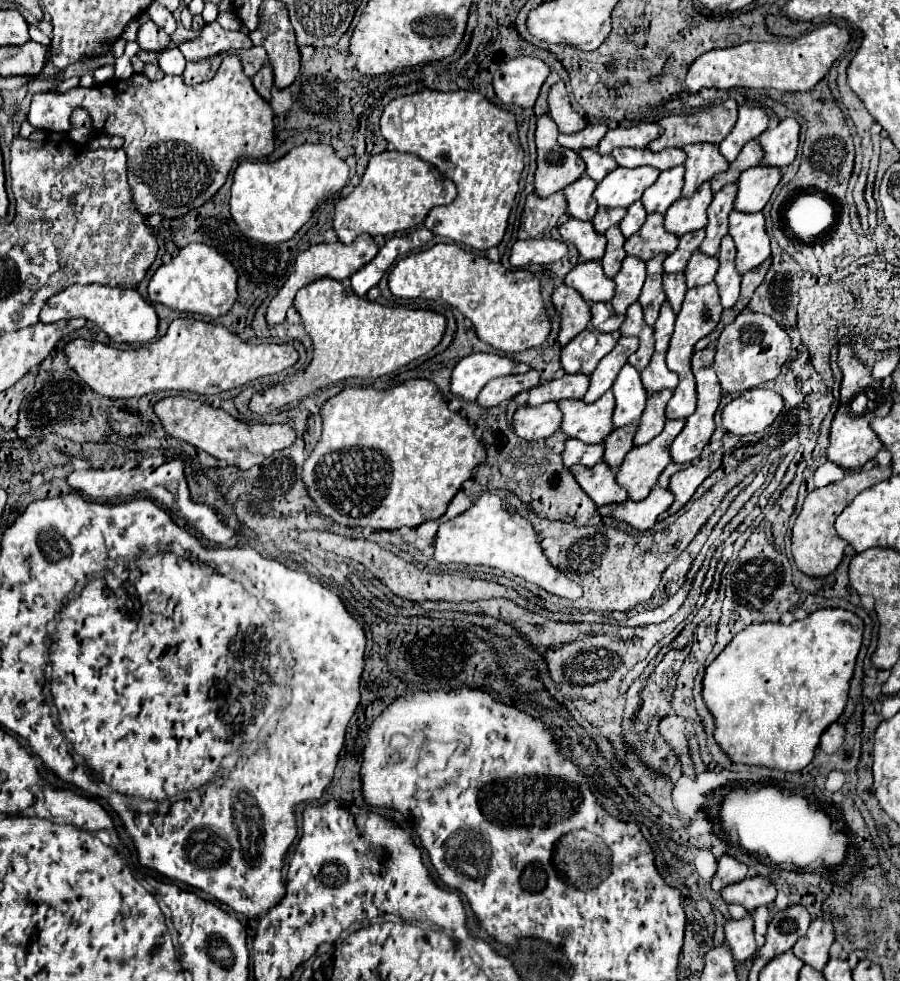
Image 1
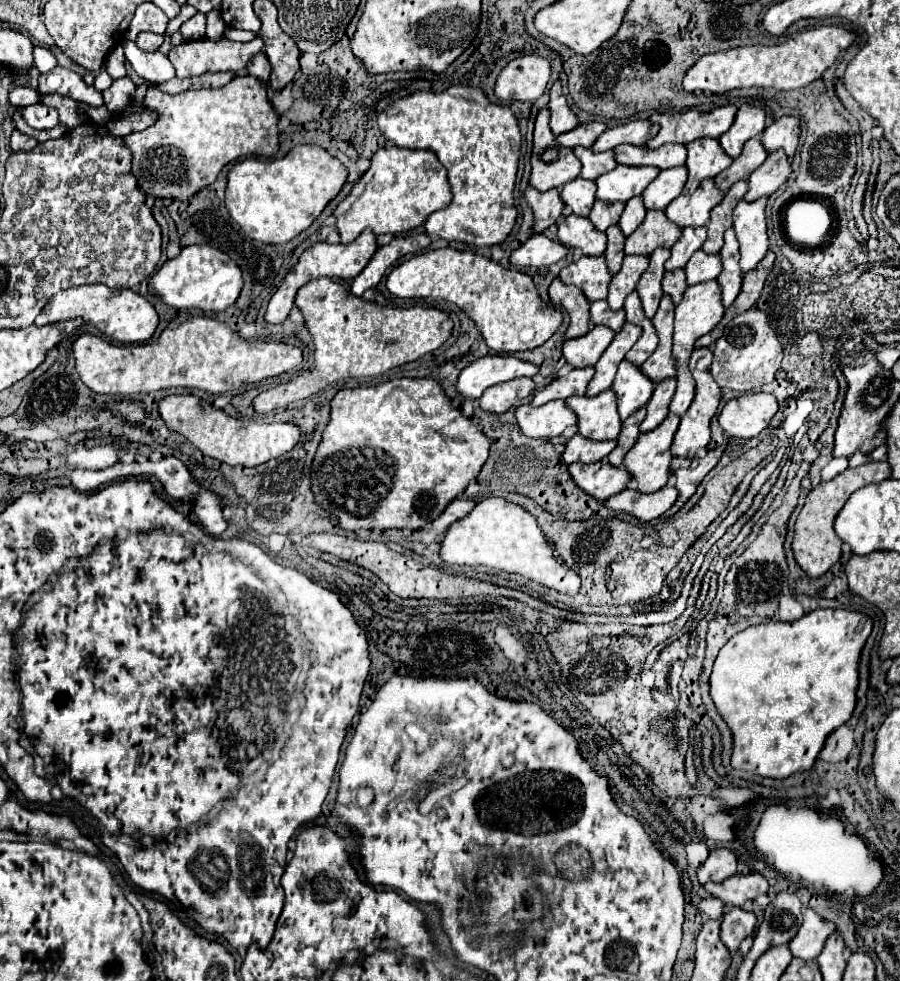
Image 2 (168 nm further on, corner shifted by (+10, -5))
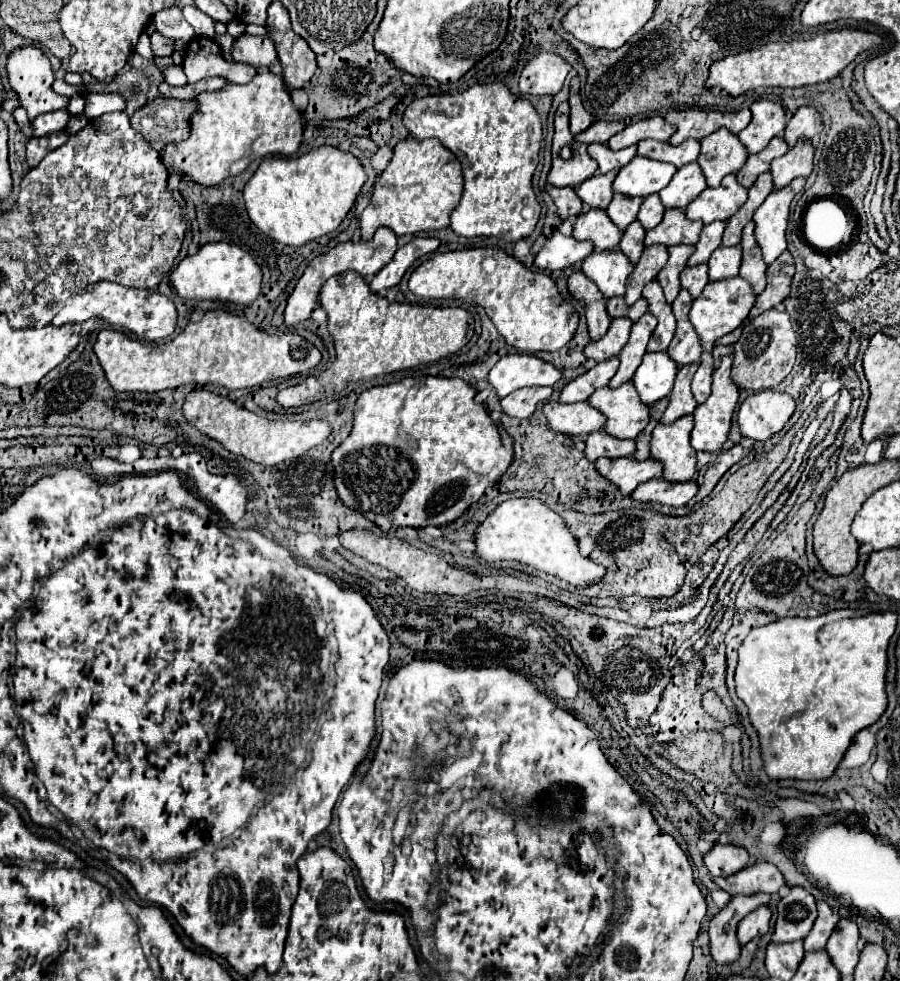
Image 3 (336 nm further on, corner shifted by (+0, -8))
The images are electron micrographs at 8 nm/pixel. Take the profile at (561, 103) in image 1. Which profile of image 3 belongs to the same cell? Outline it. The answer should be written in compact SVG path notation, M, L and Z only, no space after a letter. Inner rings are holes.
M571 92L569 96L569 106L571 106L571 114L569 114L569 128L571 128L571 134L579 134L583 130L587 130L593 122L591 114L583 108L581 104L581 98L577 92Z

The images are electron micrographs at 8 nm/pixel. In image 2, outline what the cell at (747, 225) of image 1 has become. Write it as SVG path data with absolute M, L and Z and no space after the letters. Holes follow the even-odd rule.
M767 197L757 201L739 201L733 211L733 229L741 243L741 269L751 271L767 253L767 217L765 217Z

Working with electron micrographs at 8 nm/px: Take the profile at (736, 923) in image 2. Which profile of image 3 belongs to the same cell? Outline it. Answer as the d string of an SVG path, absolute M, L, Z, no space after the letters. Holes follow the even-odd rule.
M759 906L751 914L747 914L739 926L737 926L737 940L741 946L751 942L757 936L767 934L769 930L769 920L771 920L771 910L767 906Z

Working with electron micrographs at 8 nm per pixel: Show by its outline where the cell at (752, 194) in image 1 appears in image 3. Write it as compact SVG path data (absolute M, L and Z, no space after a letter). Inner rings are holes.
M799 140L795 148L791 148L781 158L771 162L773 190L781 190L791 184L795 178L807 178L813 170L813 144L809 140Z

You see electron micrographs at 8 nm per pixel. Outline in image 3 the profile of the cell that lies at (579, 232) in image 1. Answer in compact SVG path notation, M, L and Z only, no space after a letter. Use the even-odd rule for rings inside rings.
M589 210L585 214L577 216L577 222L573 226L573 238L575 240L589 240L595 250L613 250L619 246L623 232L611 224L605 210Z

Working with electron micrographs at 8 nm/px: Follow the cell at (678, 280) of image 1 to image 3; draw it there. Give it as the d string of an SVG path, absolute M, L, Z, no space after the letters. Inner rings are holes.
M699 264L693 268L685 268L681 272L681 288L685 288L693 298L697 298L701 294L701 290L707 284L707 264Z

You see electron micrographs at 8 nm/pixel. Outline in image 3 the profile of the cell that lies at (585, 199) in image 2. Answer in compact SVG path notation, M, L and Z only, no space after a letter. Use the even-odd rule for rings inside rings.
M607 172L607 174L595 174L589 180L585 180L579 188L577 188L577 196L581 198L581 202L589 204L591 208L599 208L605 210L607 204L611 202L613 190L611 190L611 182L615 178L617 172Z

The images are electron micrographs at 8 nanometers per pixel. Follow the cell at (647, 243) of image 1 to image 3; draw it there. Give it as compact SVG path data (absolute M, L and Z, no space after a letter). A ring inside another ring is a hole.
M671 208L665 212L661 224L645 234L645 246L673 246L673 244L697 244L703 224L685 218L683 210Z

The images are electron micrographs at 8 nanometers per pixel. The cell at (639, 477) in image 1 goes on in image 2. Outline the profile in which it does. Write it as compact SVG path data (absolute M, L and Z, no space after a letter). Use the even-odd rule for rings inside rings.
M669 413L667 419L653 431L641 433L637 443L625 455L625 469L633 475L635 489L641 493L653 493L667 485L671 475L671 443L679 427L679 417Z

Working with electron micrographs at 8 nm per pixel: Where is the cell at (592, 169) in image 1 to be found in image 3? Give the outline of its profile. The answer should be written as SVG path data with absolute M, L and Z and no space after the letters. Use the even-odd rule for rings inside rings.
M591 144L587 150L589 150L589 156L599 164L601 174L627 166L633 160L633 156L637 154L637 146L629 146L625 150L613 152L605 144Z

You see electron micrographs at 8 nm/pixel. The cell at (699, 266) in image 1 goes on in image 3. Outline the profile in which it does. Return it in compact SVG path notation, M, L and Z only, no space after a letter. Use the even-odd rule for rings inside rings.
M719 246L707 266L709 266L709 280L717 282L717 280L725 280L725 278L735 278L739 274L739 264L741 264L741 248L723 248Z

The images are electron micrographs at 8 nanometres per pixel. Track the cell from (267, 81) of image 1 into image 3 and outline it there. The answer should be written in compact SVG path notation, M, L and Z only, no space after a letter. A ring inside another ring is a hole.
M239 36L233 44L231 56L235 62L243 62L253 68L269 68L273 62L277 62L273 42L263 36Z

